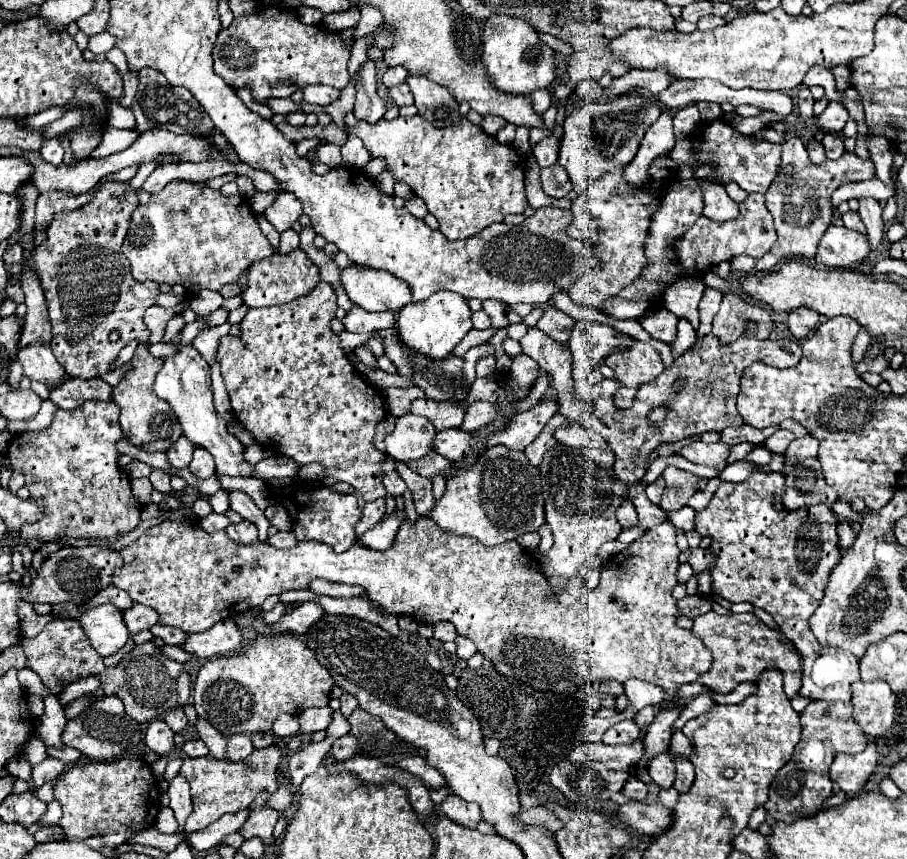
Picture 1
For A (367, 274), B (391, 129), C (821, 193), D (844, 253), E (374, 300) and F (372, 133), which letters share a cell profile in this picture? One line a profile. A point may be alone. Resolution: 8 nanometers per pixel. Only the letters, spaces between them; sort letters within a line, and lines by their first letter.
A E
B F
C
D

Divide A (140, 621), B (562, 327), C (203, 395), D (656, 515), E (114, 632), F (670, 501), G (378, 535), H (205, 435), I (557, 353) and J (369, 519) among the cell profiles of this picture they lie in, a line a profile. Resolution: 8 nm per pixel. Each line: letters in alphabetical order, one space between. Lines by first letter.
A
B
C H
D
E
F
G
I
J

